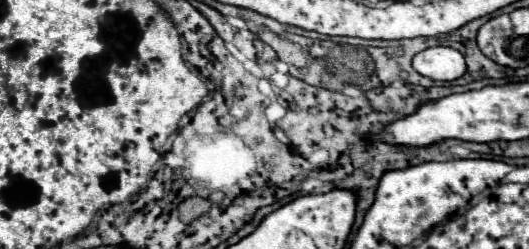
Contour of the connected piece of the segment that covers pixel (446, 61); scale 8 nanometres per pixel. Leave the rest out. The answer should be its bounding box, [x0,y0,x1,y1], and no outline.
[413,47,465,81]

